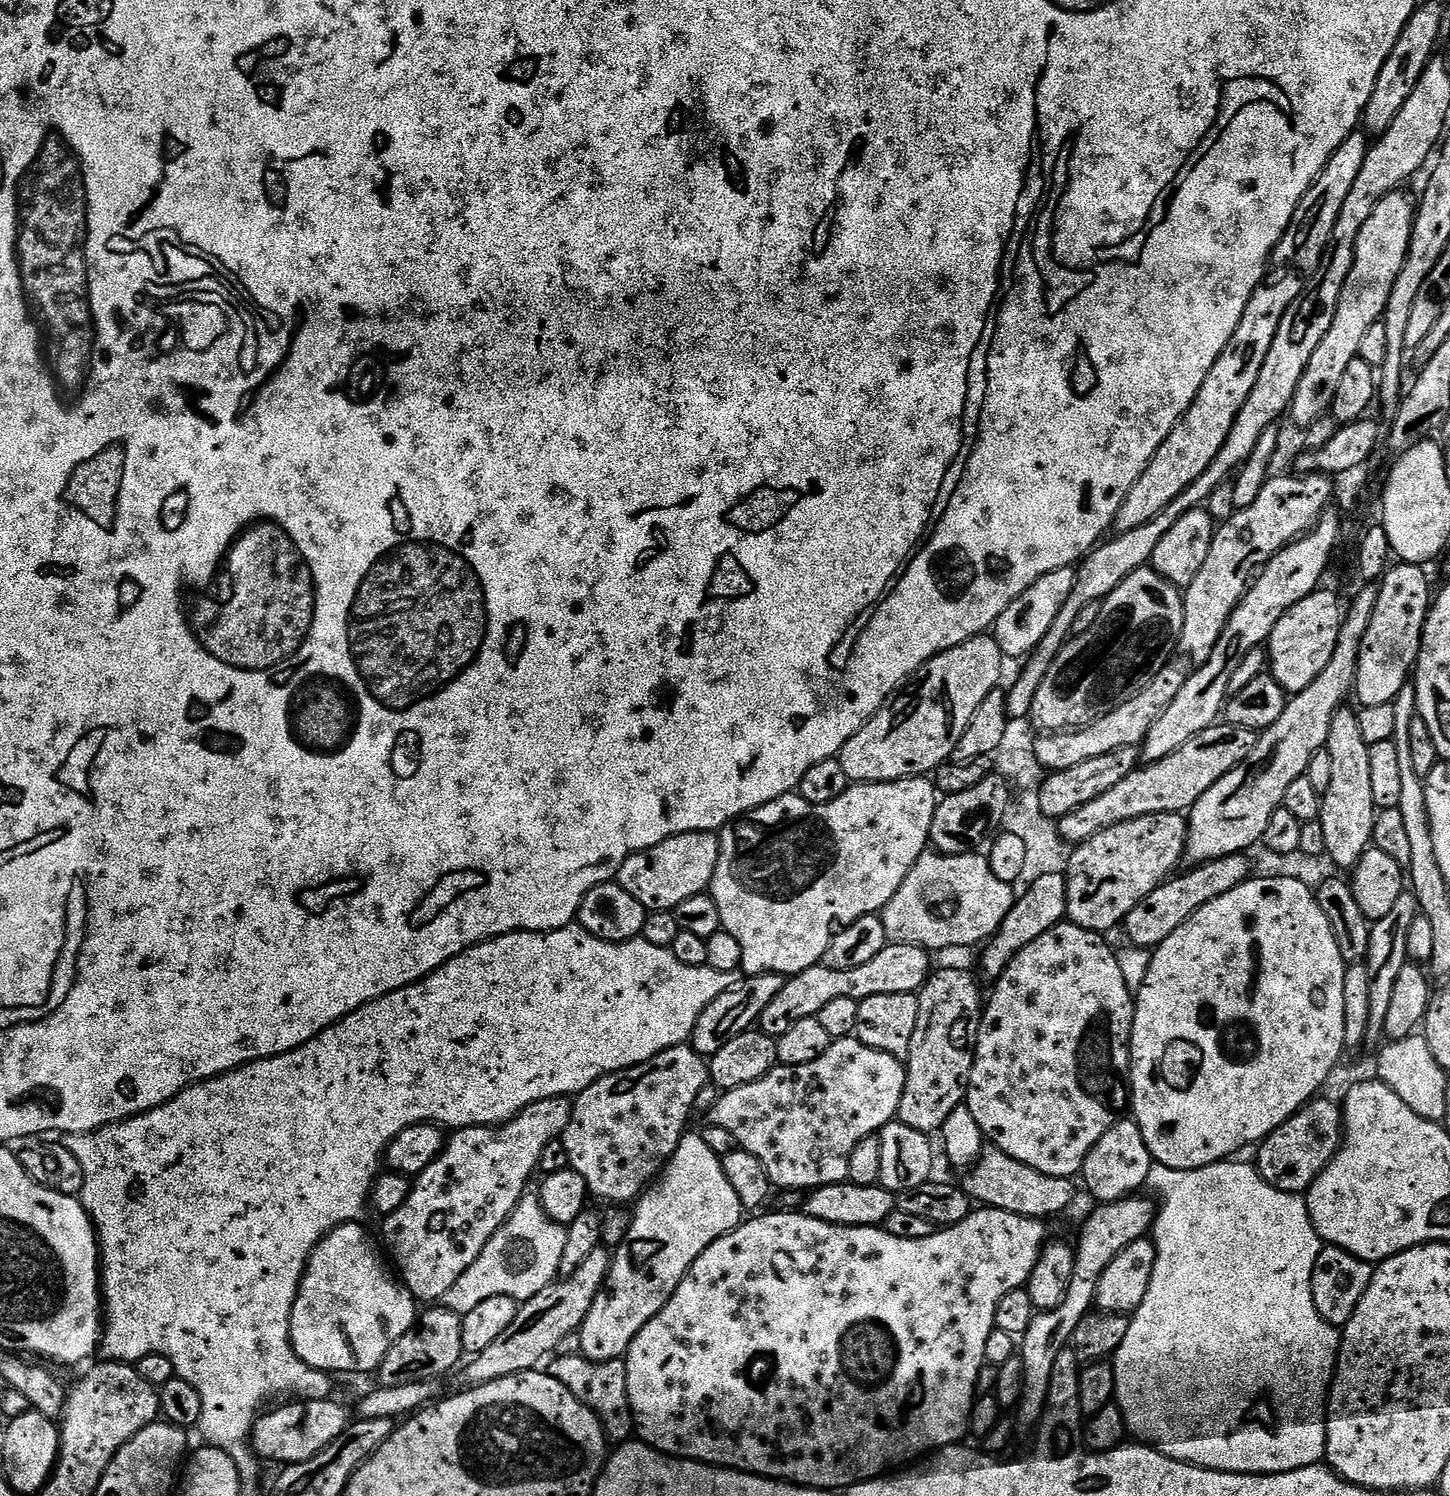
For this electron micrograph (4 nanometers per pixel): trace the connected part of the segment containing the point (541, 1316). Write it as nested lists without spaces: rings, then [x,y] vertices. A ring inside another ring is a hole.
[[[601,1246],[574,1270],[574,1274],[557,1279],[547,1284],[534,1298],[520,1304],[518,1314],[510,1327],[500,1335],[494,1346],[486,1346],[486,1350],[475,1353],[468,1364],[468,1384],[475,1386],[494,1382],[503,1376],[517,1376],[519,1372],[530,1372],[537,1367],[539,1360],[547,1361],[559,1343],[565,1343],[567,1336],[577,1331],[580,1323],[586,1318],[594,1298],[600,1293],[604,1279],[612,1265],[612,1256],[607,1247]]]

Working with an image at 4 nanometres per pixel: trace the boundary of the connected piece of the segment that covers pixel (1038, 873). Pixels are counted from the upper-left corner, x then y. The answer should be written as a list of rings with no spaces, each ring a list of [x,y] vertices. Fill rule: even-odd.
[[[1027,717],[1009,719],[1005,735],[991,755],[999,773],[1005,779],[1012,780],[1016,791],[1012,803],[1006,806],[1001,824],[1001,829],[1004,832],[1016,834],[1019,838],[1022,838],[1025,845],[1024,867],[1019,873],[1019,877],[1011,884],[1016,899],[1022,898],[1043,875],[1066,874],[1073,849],[1073,845],[1068,844],[1061,837],[1059,827],[1044,819],[1040,808],[1037,806],[1036,798],[1030,795],[1039,789],[1044,777],[1044,769],[1038,762],[1037,755],[1034,754],[1035,737],[1036,730]],[[1022,792],[1029,792],[1029,796],[1025,796]]]

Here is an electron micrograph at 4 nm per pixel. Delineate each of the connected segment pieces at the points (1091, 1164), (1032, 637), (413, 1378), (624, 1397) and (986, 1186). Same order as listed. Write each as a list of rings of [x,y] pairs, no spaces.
[[[1120,1118],[1116,1125],[1090,1150],[1082,1169],[1082,1181],[1088,1187],[1090,1195],[1100,1204],[1112,1204],[1115,1200],[1127,1200],[1129,1196],[1139,1193],[1148,1182],[1148,1175],[1154,1161],[1146,1146],[1146,1138],[1142,1138],[1142,1130],[1135,1119]]]
[[[1075,567],[1050,570],[1050,574],[1042,574],[1042,578],[1038,578],[1038,582],[1034,582],[1034,586],[1030,586],[1022,594],[1018,594],[1018,598],[1014,598],[1014,602],[1010,602],[1010,606],[1006,606],[1006,610],[1002,610],[1002,614],[994,625],[994,635],[1004,657],[1027,658],[1035,652],[1036,647],[1042,642],[1042,638],[1046,638],[1046,630],[1050,630],[1050,626],[1054,626],[1054,618],[1058,618],[1066,598],[1070,598],[1075,581]]]
[[[432,1306],[429,1312],[421,1311],[418,1319],[412,1328],[386,1354],[386,1358],[380,1363],[378,1369],[379,1383],[385,1388],[390,1386],[410,1386],[410,1382],[426,1382],[427,1380],[439,1381],[439,1376],[444,1376],[456,1363],[459,1362],[460,1356],[465,1355],[462,1346],[462,1316],[459,1312],[452,1312],[447,1306]]]
[[[582,1354],[557,1355],[547,1365],[548,1375],[562,1382],[578,1402],[582,1402],[598,1419],[604,1428],[604,1435],[612,1442],[628,1442],[633,1439],[636,1420],[628,1397],[628,1366],[623,1359],[594,1362]]]
[[[991,1146],[981,1147],[976,1163],[967,1169],[968,1177],[962,1180],[962,1187],[977,1205],[986,1208],[1006,1210],[1010,1214],[1049,1218],[1064,1212],[1072,1204],[1071,1179],[1062,1176],[1042,1174]]]

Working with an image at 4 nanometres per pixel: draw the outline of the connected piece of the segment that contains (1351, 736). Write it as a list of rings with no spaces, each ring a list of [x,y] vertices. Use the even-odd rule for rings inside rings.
[[[1340,707],[1330,722],[1326,745],[1330,754],[1330,790],[1322,793],[1320,801],[1319,822],[1325,834],[1325,850],[1340,870],[1355,868],[1362,854],[1368,851],[1378,811],[1370,783],[1369,745],[1366,738],[1362,738],[1357,709],[1352,708]]]

